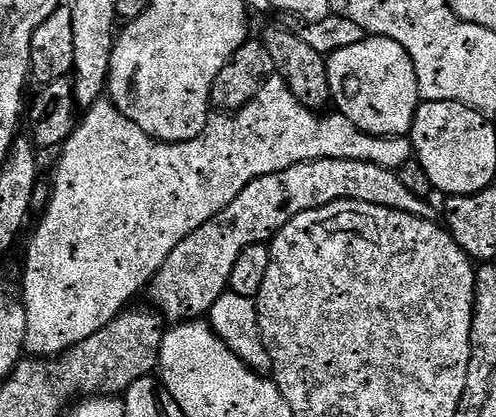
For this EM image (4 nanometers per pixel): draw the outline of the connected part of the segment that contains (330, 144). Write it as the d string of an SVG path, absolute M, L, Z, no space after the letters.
M279 75L268 77L259 89L258 95L244 109L232 112L230 115L215 116L208 120L206 127L203 128L203 133L197 135L193 140L168 143L157 141L151 134L141 131L141 127L137 127L137 123L130 121L109 99L100 99L96 105L91 106L82 114L71 137L61 146L61 152L58 154L58 156L60 155L59 166L55 169L55 186L53 184L50 186L45 206L47 214L40 219L39 226L36 227L35 234L32 235L31 242L27 245L27 266L23 269L23 293L21 292L21 300L27 311L27 345L33 347L37 344L42 333L60 333L64 341L45 342L39 349L38 356L40 358L54 358L60 353L67 352L69 347L80 345L82 341L104 329L112 319L124 312L125 307L130 306L127 304L142 289L144 292L150 286L151 280L157 275L157 271L165 263L165 259L171 254L173 247L177 247L177 243L181 243L189 235L193 235L193 231L197 231L202 225L209 223L209 219L213 219L225 206L233 203L233 199L237 199L237 195L241 195L241 191L245 191L245 187L249 187L249 183L253 183L257 178L280 173L306 161L372 161L375 165L398 167L412 160L413 157L410 136L374 137L361 131L353 123L349 123L349 119L345 119L338 111L320 115L314 109L307 109L293 95L291 88Z

